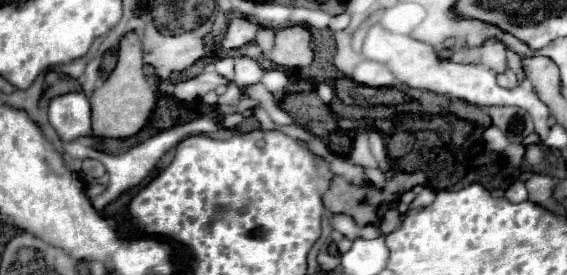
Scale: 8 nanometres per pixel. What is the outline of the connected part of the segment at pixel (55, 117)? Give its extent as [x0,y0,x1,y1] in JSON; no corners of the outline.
[48,93,90,141]

